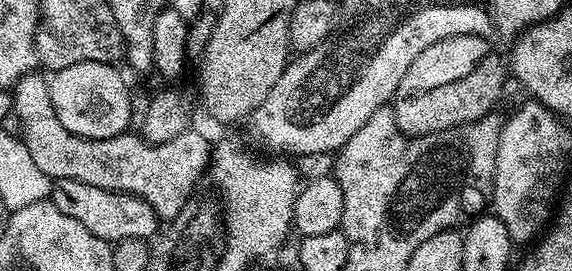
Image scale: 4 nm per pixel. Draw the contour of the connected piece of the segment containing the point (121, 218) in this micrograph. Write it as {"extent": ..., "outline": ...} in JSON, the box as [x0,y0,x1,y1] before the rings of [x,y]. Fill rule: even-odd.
{"extent":[50,180,162,244],"outline":[[[82,180],[53,181],[50,200],[54,208],[59,208],[65,216],[78,220],[82,228],[90,228],[94,236],[110,244],[135,238],[155,239],[162,226],[162,219],[154,212],[154,208],[150,208],[150,204],[146,204],[146,200],[133,194],[110,192],[106,188],[94,188],[94,184],[82,184]]]}

